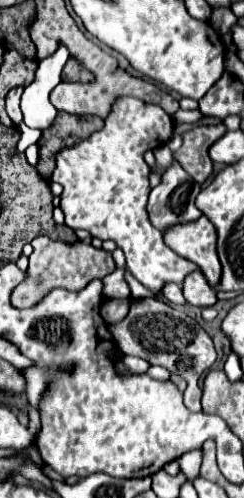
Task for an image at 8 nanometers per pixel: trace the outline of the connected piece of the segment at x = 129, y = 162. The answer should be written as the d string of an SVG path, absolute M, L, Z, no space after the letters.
M123 97L113 105L101 131L57 155L57 167L51 177L63 185L65 225L75 231L85 229L103 241L113 239L125 253L127 269L153 295L161 295L167 283L181 285L197 269L195 263L179 257L163 243L163 233L151 225L145 209L151 185L143 153L165 145L173 135L173 127L173 117L159 105Z

